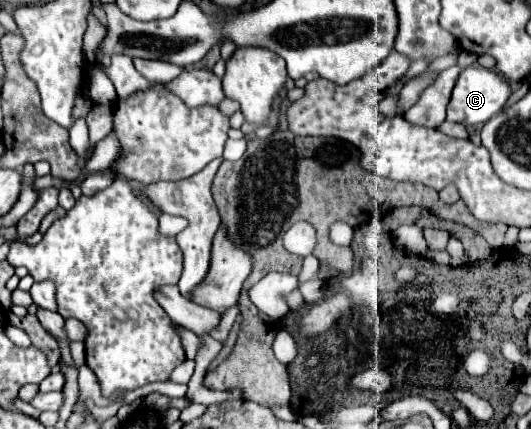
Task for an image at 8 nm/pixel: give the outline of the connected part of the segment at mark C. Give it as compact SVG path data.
M465 68L459 74L457 84L453 88L453 94L451 94L451 100L449 100L449 106L447 106L447 120L463 124L463 126L485 124L489 118L493 118L495 114L501 112L505 100L509 98L509 92L511 92L509 84L495 70L487 70L487 68Z

